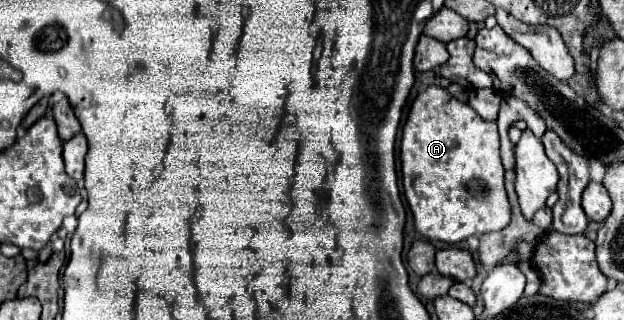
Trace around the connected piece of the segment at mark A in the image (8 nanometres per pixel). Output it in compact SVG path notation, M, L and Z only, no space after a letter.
M427 86L417 94L409 108L401 138L401 174L407 204L415 218L415 228L421 236L447 244L461 242L469 236L501 230L511 220L511 206L503 188L503 164L499 156L499 134L495 122L483 122L469 106L453 98L441 86Z

